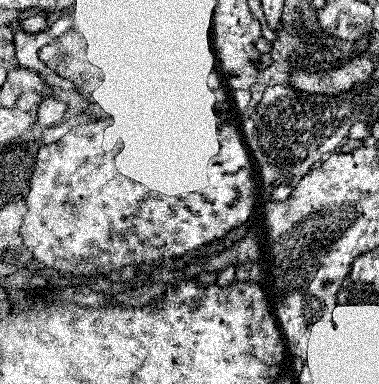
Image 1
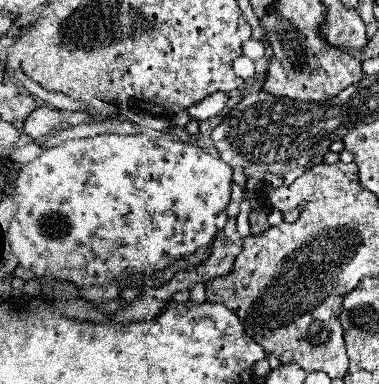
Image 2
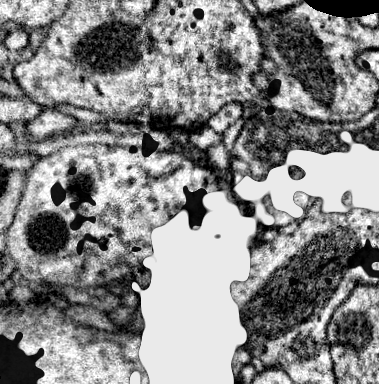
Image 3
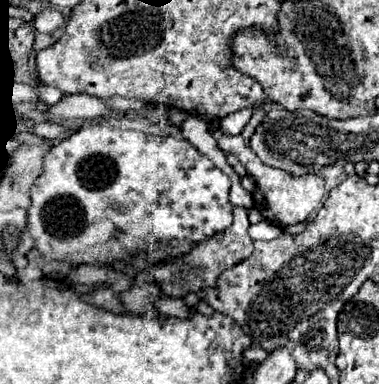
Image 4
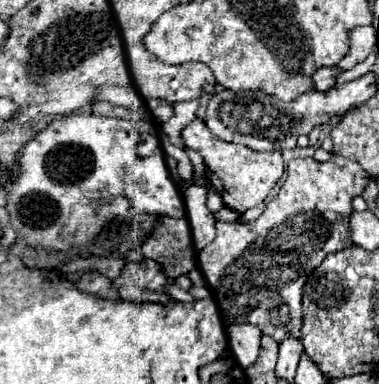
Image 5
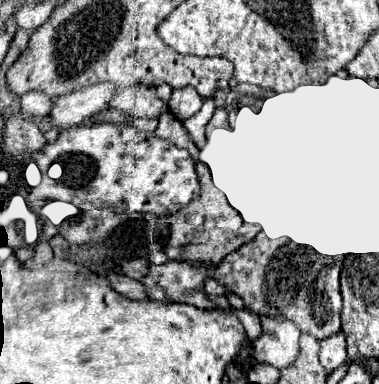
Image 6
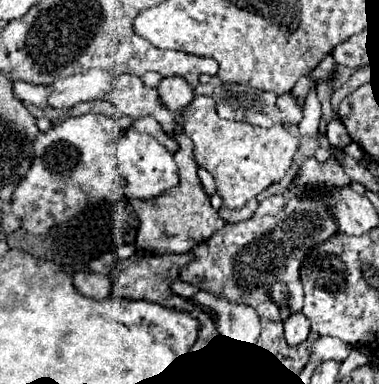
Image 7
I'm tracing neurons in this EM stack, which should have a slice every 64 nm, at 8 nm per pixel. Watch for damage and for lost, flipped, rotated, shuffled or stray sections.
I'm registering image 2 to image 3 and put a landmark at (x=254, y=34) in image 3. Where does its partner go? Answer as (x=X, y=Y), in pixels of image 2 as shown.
(x=244, y=19)

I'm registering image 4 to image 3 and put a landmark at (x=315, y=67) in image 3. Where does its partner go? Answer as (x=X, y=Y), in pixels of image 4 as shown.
(x=338, y=63)

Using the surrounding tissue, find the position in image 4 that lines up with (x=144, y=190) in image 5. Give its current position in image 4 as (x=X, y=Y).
(x=164, y=207)

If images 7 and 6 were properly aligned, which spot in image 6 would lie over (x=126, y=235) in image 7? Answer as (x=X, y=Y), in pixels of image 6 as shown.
(x=160, y=243)

